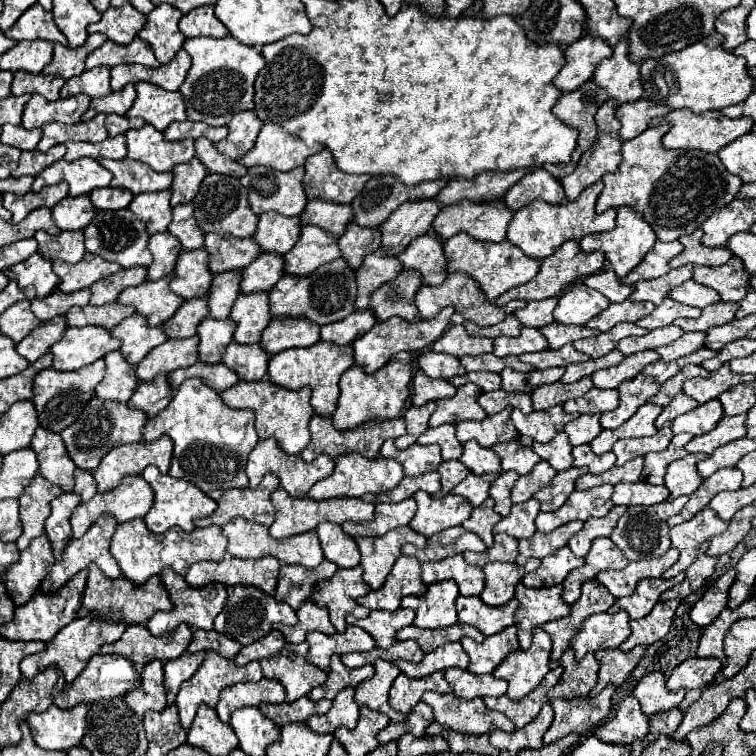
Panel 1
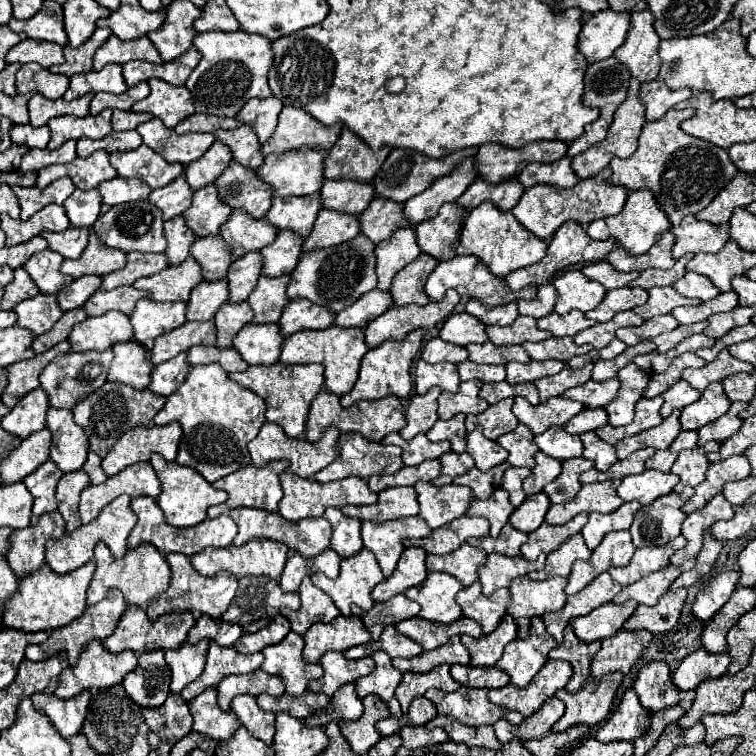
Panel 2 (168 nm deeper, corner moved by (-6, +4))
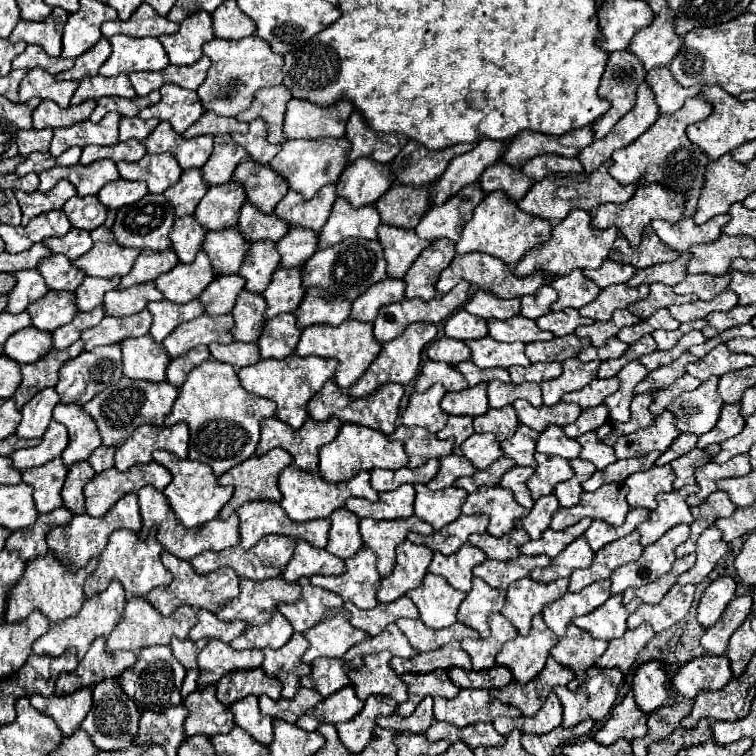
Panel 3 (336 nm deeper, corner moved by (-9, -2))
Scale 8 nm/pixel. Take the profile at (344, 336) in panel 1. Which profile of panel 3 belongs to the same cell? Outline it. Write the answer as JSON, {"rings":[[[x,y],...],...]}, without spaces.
{"rings":[[[386,276],[378,284],[372,284],[362,296],[358,296],[358,300],[354,300],[350,316],[360,322],[374,322],[378,310],[384,304],[402,300],[404,290],[406,290],[404,280],[390,280],[390,276]]]}

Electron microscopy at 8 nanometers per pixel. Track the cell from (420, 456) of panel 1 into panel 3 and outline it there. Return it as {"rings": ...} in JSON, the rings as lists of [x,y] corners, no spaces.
{"rings":[[[398,426],[396,432],[390,436],[390,440],[402,440],[404,450],[408,454],[408,468],[418,468],[422,462],[430,458],[442,458],[452,454],[454,440],[438,440],[436,434],[426,432],[424,428],[406,428]]]}

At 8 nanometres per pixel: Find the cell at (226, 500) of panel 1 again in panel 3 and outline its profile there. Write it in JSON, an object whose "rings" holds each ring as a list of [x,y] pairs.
{"rings":[[[272,448],[270,452],[266,452],[264,456],[252,456],[250,460],[244,460],[242,464],[230,468],[230,472],[224,472],[218,482],[220,484],[232,484],[234,486],[234,496],[232,500],[222,508],[220,518],[230,518],[238,506],[242,506],[244,502],[250,500],[272,500],[272,502],[280,502],[282,494],[278,490],[278,474],[292,464],[292,456],[284,450],[284,448]]]}

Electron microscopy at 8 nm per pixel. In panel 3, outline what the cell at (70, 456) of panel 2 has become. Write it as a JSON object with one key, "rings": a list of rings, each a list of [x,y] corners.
{"rings":[[[58,404],[54,408],[54,420],[64,424],[70,434],[70,444],[62,452],[62,460],[66,466],[88,460],[90,454],[102,444],[102,438],[94,420],[84,412],[82,406]]]}

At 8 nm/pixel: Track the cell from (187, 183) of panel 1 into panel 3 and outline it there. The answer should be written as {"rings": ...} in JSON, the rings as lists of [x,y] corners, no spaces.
{"rings":[[[220,134],[214,138],[214,152],[208,158],[208,162],[202,166],[204,182],[208,186],[216,184],[226,184],[232,180],[232,174],[236,166],[246,160],[246,150],[238,144],[228,134]]]}

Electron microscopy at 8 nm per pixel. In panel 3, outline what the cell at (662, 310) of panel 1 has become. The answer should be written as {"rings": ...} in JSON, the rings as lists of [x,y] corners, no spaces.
{"rings":[[[652,284],[650,292],[646,296],[646,300],[640,300],[640,304],[630,304],[630,312],[634,312],[638,318],[646,320],[648,316],[652,316],[658,308],[668,308],[672,304],[688,304],[688,302],[696,302],[696,296],[690,294],[676,294],[670,286],[666,284]]]}

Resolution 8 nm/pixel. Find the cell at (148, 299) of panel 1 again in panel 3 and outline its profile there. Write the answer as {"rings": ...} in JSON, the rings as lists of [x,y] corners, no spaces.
{"rings":[[[204,250],[196,254],[196,260],[190,264],[178,264],[170,272],[158,276],[154,282],[158,290],[176,304],[186,304],[200,296],[200,292],[214,280],[210,258]]]}

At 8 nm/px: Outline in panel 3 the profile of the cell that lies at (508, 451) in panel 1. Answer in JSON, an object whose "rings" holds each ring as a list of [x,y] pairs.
{"rings":[[[520,424],[512,438],[500,442],[500,448],[502,448],[504,456],[512,458],[518,466],[532,466],[534,468],[536,466],[536,460],[534,460],[536,438],[538,438],[536,430],[530,430],[528,426]]]}

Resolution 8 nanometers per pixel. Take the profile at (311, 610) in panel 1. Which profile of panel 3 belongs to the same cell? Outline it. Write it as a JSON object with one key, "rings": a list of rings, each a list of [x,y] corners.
{"rings":[[[308,578],[298,580],[302,586],[302,596],[298,602],[294,604],[280,604],[278,612],[282,612],[286,616],[286,620],[292,624],[292,628],[296,632],[306,632],[308,628],[312,628],[314,624],[318,624],[318,620],[330,616],[330,610],[338,610],[342,608],[344,600],[324,588],[312,586]]]}

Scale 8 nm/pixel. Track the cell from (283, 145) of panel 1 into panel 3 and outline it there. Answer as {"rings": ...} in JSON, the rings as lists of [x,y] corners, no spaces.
{"rings":[[[292,98],[288,102],[284,134],[288,138],[340,138],[346,132],[346,120],[352,114],[354,104],[350,100],[338,100],[330,108],[318,108],[310,100]]]}

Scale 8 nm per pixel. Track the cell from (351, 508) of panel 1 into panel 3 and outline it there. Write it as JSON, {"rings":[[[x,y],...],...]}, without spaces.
{"rings":[[[286,466],[280,472],[278,486],[280,486],[280,492],[284,496],[280,506],[284,508],[284,512],[294,522],[328,518],[336,508],[342,508],[350,496],[366,498],[370,502],[378,500],[378,492],[370,486],[370,474],[368,472],[358,472],[352,480],[346,480],[346,482],[328,482],[328,480],[322,480],[322,476],[318,476],[318,472],[306,472],[306,470],[300,470],[296,466]]]}

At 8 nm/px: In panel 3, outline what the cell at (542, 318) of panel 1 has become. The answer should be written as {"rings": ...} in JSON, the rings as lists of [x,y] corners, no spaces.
{"rings":[[[544,284],[536,294],[532,296],[522,296],[522,304],[520,304],[520,314],[526,318],[540,318],[544,314],[550,312],[550,304],[556,300],[556,292],[554,288],[550,288],[548,284]]]}

